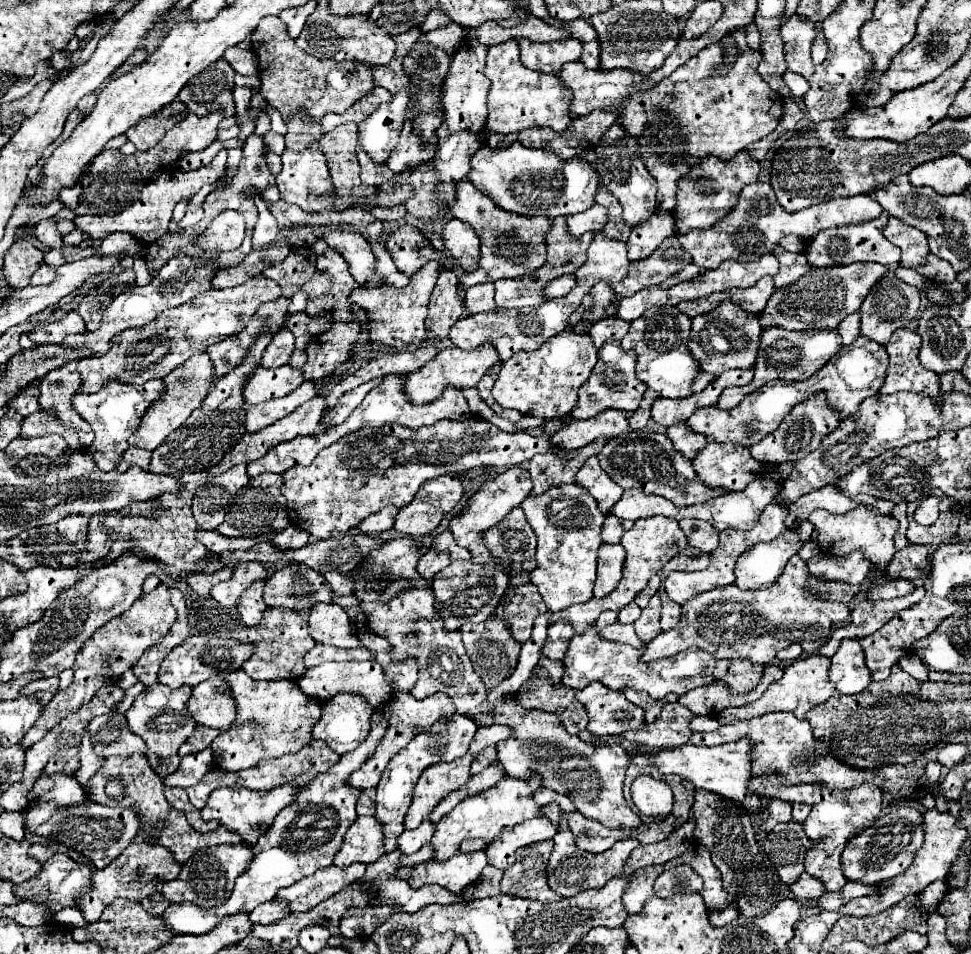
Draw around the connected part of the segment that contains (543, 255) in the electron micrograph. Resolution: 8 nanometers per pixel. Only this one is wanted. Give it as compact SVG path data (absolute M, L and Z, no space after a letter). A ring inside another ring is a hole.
M469 181L457 185L457 201L451 207L451 215L469 223L477 237L481 239L481 261L475 273L463 273L459 283L463 289L479 283L489 283L497 279L517 279L535 269L543 267L547 261L547 235L551 231L553 219L549 217L523 217L509 213L489 201L481 191L477 191Z

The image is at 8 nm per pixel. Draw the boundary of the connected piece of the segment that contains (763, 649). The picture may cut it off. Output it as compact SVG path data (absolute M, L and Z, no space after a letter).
M795 555L773 587L765 591L739 591L735 585L727 585L693 597L681 607L683 611L677 627L659 633L657 639L647 645L641 663L673 657L689 647L709 651L717 655L717 659L753 659L753 663L767 663L793 643L799 643L803 651L815 653L829 641L833 621L845 621L849 609L843 603L811 593L807 587L809 577L811 573L805 561Z

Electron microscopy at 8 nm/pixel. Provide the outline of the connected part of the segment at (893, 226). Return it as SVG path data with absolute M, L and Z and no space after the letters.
M889 217L885 227L885 237L901 247L901 267L917 267L925 263L925 255L929 253L927 235L897 217Z

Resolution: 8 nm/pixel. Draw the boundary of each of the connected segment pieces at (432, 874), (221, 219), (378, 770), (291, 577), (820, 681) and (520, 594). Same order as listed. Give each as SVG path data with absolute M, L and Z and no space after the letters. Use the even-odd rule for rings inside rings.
M483 851L457 853L445 863L421 863L415 865L407 883L413 889L421 889L425 883L437 883L449 891L459 891L469 883L475 883L487 865Z
M237 211L219 213L209 227L193 239L193 245L201 251L233 251L241 245L245 237L245 221Z
M395 693L393 699L389 701L389 705L391 705L391 715L389 715L389 727L387 727L385 737L381 739L377 751L371 755L369 763L365 763L361 769L357 769L357 771L349 777L349 783L351 783L353 787L363 789L363 791L377 787L377 783L379 783L379 779L381 779L381 775L383 775L387 763L391 761L391 757L393 757L395 753L399 753L415 735L419 735L421 731L429 731L429 727L433 727L435 721L457 713L457 709L453 707L453 701L451 701L445 693L431 695L431 697L423 699L423 701L415 699L411 693Z
M291 563L279 571L275 571L267 581L265 581L265 593L263 593L263 601L269 607L285 607L291 609L295 613L301 611L309 611L309 607L313 607L313 603L337 603L339 607L347 609L347 607L359 607L361 603L357 603L357 599L353 599L351 595L341 595L335 597L331 585L325 581L325 577L319 571L313 571L311 567L305 567L303 563Z
M809 655L805 659L799 659L785 669L785 673L779 681L775 681L767 687L767 691L761 695L761 699L747 703L743 707L727 707L721 711L721 715L717 719L721 725L727 725L733 721L743 721L743 719L751 719L751 717L773 713L773 711L791 711L791 713L795 713L797 719L803 719L809 713L809 709L825 703L835 693L835 685L829 681L827 671L829 671L829 659L823 655Z
M529 573L513 575L511 583L515 589L515 597L509 601L507 607L499 605L495 615L503 617L509 623L513 639L517 639L519 643L525 643L531 637L533 621L545 613L545 603L537 587L533 587Z

